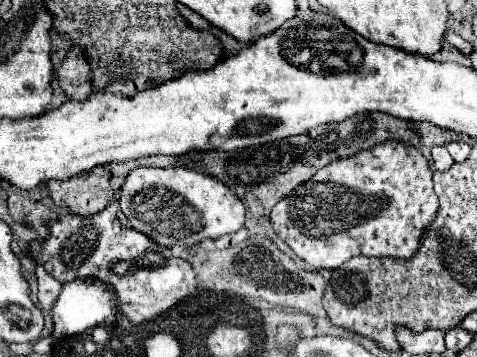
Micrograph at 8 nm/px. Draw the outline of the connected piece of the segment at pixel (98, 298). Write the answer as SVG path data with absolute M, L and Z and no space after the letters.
M73 280L63 284L63 292L53 306L53 334L55 338L81 334L89 328L101 326L107 318L117 314L117 300L113 300L113 290L97 284L97 280Z

